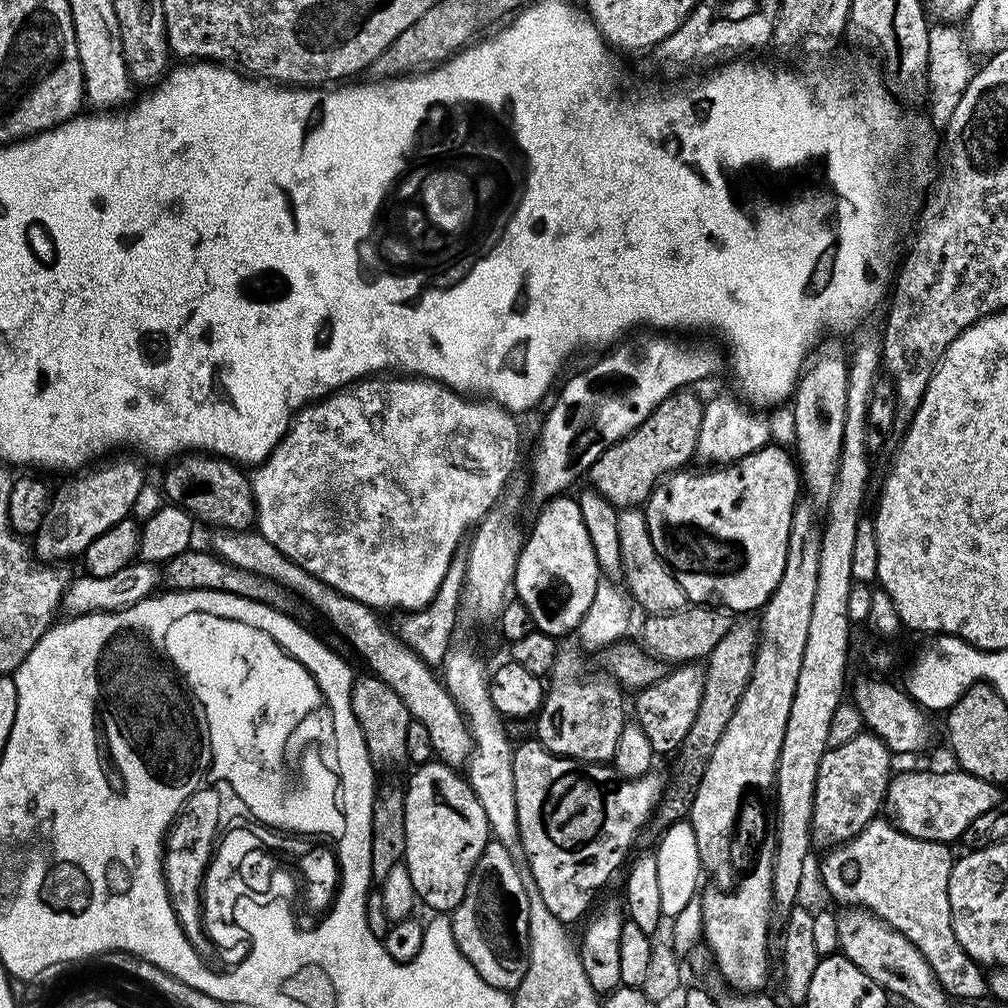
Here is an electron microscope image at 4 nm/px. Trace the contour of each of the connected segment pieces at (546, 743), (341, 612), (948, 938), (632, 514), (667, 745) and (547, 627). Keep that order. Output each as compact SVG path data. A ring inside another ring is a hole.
M557 655L540 711L534 717L535 739L547 752L565 760L584 760L588 764L611 761L618 750L618 738L626 723L621 685L607 675L580 676L584 664L576 656ZM621 692L621 693L620 693Z
M216 530L211 534L213 535L212 544L210 544L211 551L215 552L220 559L225 560L228 564L238 566L242 570L250 570L250 574L258 574L278 582L295 597L305 596L352 643L353 650L368 663L367 671L379 676L382 682L386 682L386 686L390 686L394 690L394 694L398 694L398 698L402 698L402 702L406 702L408 713L412 715L412 718L422 722L422 726L426 726L426 730L430 730L430 738L434 741L436 756L443 763L460 766L467 761L472 754L472 733L468 731L468 721L465 720L463 712L454 702L452 695L448 693L443 679L437 673L436 676L432 673L435 671L433 671L430 665L422 662L422 658L418 658L418 654L414 654L414 650L410 650L403 644L395 631L388 632L387 626L380 621L379 616L381 615L377 612L377 609L366 606L362 602L358 602L354 598L334 590L326 582L314 578L314 574L302 570L302 566L298 566L293 560L288 560L286 554L282 554L274 546L270 546L270 542L266 542L266 538L261 536L259 531L245 530L234 532L231 530Z
M877 818L863 828L857 836L851 836L844 844L838 844L835 848L825 851L823 853L824 861L820 864L820 876L824 879L824 888L833 896L834 899L840 903L840 906L855 906L858 908L867 908L868 911L873 912L879 920L884 920L894 930L898 930L910 942L914 942L914 946L918 946L918 950L926 958L926 962L930 962L930 966L934 970L934 974L938 978L938 982L944 988L944 991L949 996L960 1000L980 1000L983 996L989 995L988 991L988 977L985 969L977 964L975 960L970 958L970 954L966 954L966 950L962 950L962 946L958 942L958 938L954 938L954 926L952 925L952 915L950 914L950 894L948 887L950 886L950 874L952 873L952 866L954 863L953 849L946 844L939 844L938 842L930 842L922 838L914 838L910 834L906 834L901 828L896 827L895 823L884 821L884 818Z
M625 508L618 515L618 546L622 550L622 582L626 587L626 592L634 601L638 609L645 608L645 613L665 613L678 611L689 603L688 595L678 586L678 578L669 570L667 562L654 550L654 542L650 542L650 534L646 526L646 518L640 508Z
M681 663L665 671L664 676L656 684L648 684L639 689L636 696L635 723L650 738L653 753L675 753L681 747L694 724L694 714L698 714L698 702L702 702L704 689L704 668L699 663Z
M568 494L554 496L539 511L536 525L532 533L527 533L516 563L514 596L522 606L526 606L526 610L530 610L530 618L534 618L539 631L563 638L567 632L575 633L582 618L586 617L586 610L594 599L596 584L602 579L602 570L594 558L594 546L590 542L590 534L586 534L586 522L582 522L582 510L576 498Z

